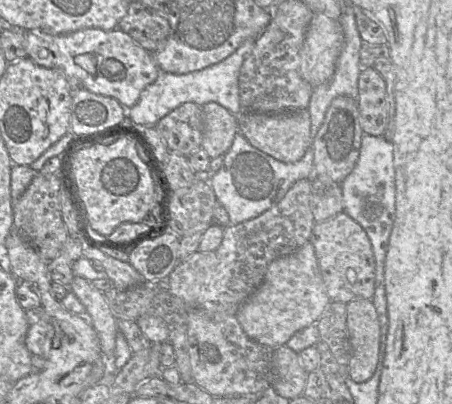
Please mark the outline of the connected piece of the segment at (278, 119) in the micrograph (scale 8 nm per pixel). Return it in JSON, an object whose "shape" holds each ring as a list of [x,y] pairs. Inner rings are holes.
{"shape":[[[307,110],[286,113],[254,113],[242,111],[238,117],[239,132],[258,150],[283,163],[299,161],[310,140],[310,115]]]}

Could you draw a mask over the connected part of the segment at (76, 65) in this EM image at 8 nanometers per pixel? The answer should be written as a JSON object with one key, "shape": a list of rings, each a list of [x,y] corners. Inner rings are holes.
{"shape":[[[85,28],[59,35],[24,31],[24,39],[26,41],[26,56],[39,66],[60,70],[67,79],[71,97],[78,91],[86,89],[96,94],[113,97],[122,106],[132,107],[138,102],[142,91],[153,83],[161,73],[153,54],[117,28],[112,30]]]}

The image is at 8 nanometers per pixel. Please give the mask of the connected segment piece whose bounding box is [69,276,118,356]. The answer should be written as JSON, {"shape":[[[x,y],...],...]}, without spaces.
{"shape":[[[74,276],[69,291],[74,293],[84,305],[85,320],[94,328],[105,356],[113,356],[118,333],[117,318],[105,299],[103,292],[96,289],[90,281]]]}

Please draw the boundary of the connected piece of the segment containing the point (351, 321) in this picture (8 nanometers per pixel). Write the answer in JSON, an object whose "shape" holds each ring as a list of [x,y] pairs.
{"shape":[[[353,299],[346,305],[346,325],[351,346],[348,377],[363,383],[375,373],[378,363],[380,326],[373,302]]]}

